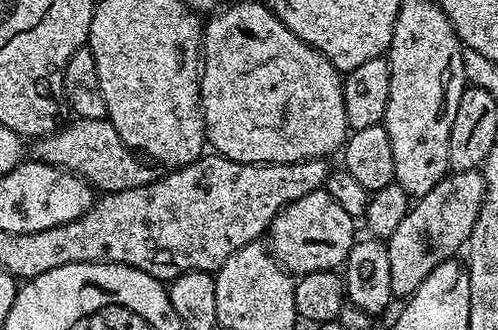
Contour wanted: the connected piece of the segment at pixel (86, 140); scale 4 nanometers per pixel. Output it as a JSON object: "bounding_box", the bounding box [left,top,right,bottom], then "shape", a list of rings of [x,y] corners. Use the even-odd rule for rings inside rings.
{"bounding_box":[35,118,158,194],"shape":[[[76,118],[71,122],[73,124],[68,124],[65,128],[64,125],[57,127],[49,136],[39,137],[35,141],[35,159],[43,164],[64,168],[67,172],[82,177],[86,183],[92,185],[93,189],[104,194],[134,190],[138,186],[146,186],[158,179],[158,172],[155,172],[157,169],[125,146],[122,138],[118,138],[118,130],[114,130],[114,126],[107,118],[102,120]]]}

